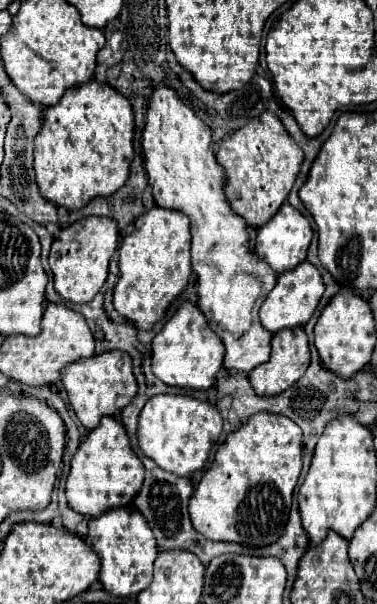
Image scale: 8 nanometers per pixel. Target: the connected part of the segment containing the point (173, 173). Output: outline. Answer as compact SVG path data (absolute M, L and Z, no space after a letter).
M167 84L153 88L145 116L141 144L155 204L189 216L191 264L199 284L199 308L207 316L209 326L225 342L223 366L227 370L251 372L255 366L267 362L271 354L271 332L261 326L259 308L271 292L277 274L249 250L247 224L227 204L223 194L225 172L211 148L211 128Z

